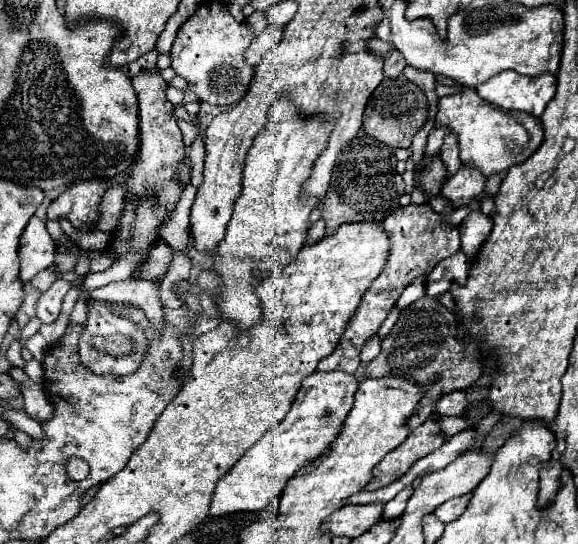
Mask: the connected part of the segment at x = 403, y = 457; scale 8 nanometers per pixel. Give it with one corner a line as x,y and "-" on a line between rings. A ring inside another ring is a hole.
433,418
425,420
419,428
415,428
405,438
405,442
401,446
397,446
393,452
389,452
389,456
385,456
381,460
381,464
377,464
377,468
373,468
373,480
365,486
365,490
377,490
377,488
383,488
383,486
395,482
419,458
437,450
443,442
445,442
445,438
443,438
439,424

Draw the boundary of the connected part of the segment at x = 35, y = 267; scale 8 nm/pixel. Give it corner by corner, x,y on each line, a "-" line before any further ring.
33,216
21,236
19,242
19,260
21,260
21,272
19,280
23,284
29,284
33,276
45,268
51,268
55,262
55,246
53,238
49,236
45,222

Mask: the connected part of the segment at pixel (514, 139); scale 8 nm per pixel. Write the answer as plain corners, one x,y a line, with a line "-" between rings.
463,88
459,94
439,98
435,128
451,130
459,140
463,168
477,168
483,176
507,172
511,166
527,160
543,142
543,128
537,118
491,106
477,96
475,88

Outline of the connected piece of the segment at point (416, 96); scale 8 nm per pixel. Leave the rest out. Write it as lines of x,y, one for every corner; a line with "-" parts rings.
397,76
393,80
391,78
383,80
377,86
377,90
373,92
373,96
369,98
365,110
367,110
363,116
365,134
391,148
409,148
411,138
423,128
423,124
429,118
427,96
423,94
423,90
419,86
415,86
413,82
409,82
403,76

